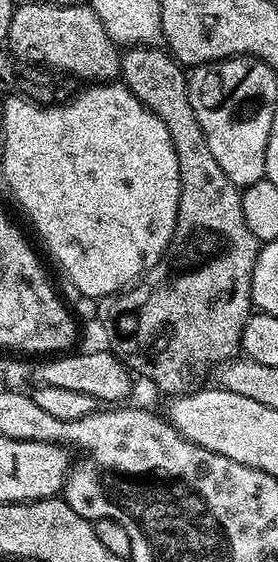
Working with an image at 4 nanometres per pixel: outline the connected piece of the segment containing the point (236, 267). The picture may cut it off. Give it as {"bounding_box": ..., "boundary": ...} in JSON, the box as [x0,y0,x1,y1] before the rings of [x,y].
{"bounding_box":[96,45,260,396],"boundary":[[[157,45],[131,46],[121,55],[121,60],[122,85],[127,86],[152,113],[160,116],[160,120],[164,120],[164,128],[168,128],[168,136],[172,136],[172,148],[176,148],[176,160],[180,160],[180,208],[174,235],[158,263],[136,284],[101,299],[96,322],[102,325],[110,341],[109,349],[115,355],[123,359],[134,358],[128,366],[135,375],[143,374],[164,393],[177,396],[191,389],[190,378],[198,378],[205,370],[213,371],[222,363],[239,357],[244,324],[252,313],[250,293],[260,243],[252,232],[248,232],[248,224],[244,224],[239,187],[234,186],[232,180],[224,176],[224,168],[216,164],[216,156],[212,156],[212,148],[208,148],[200,120],[196,120],[187,71],[169,52]]]}

